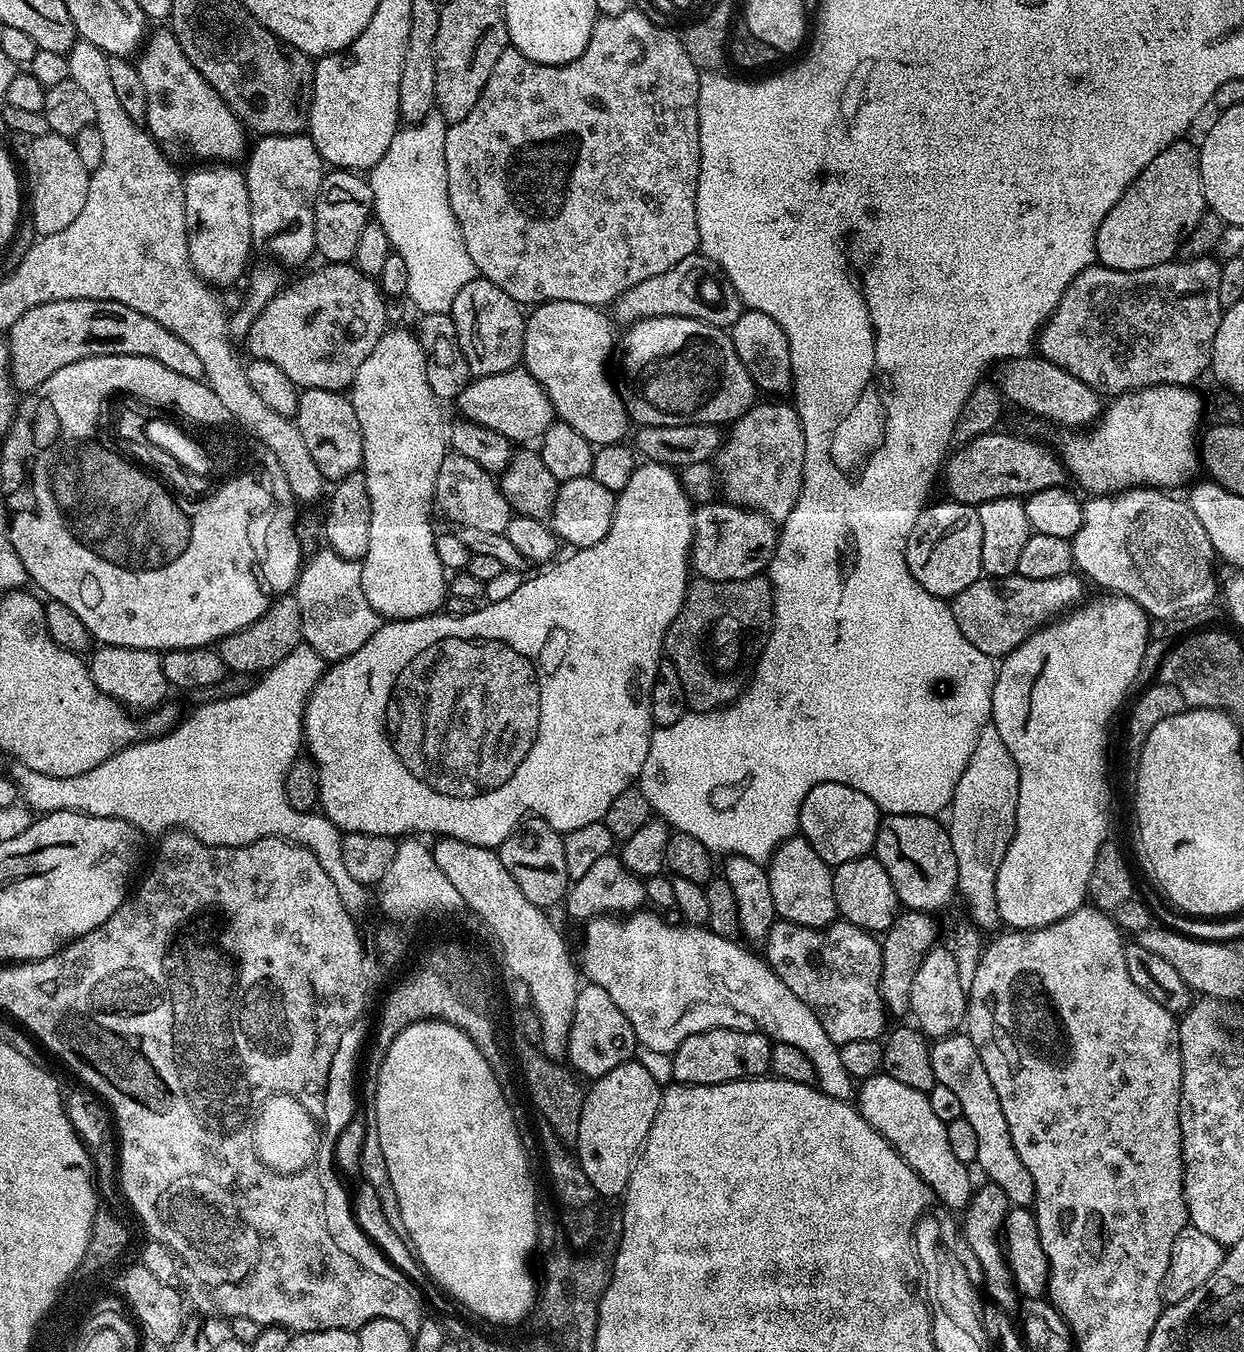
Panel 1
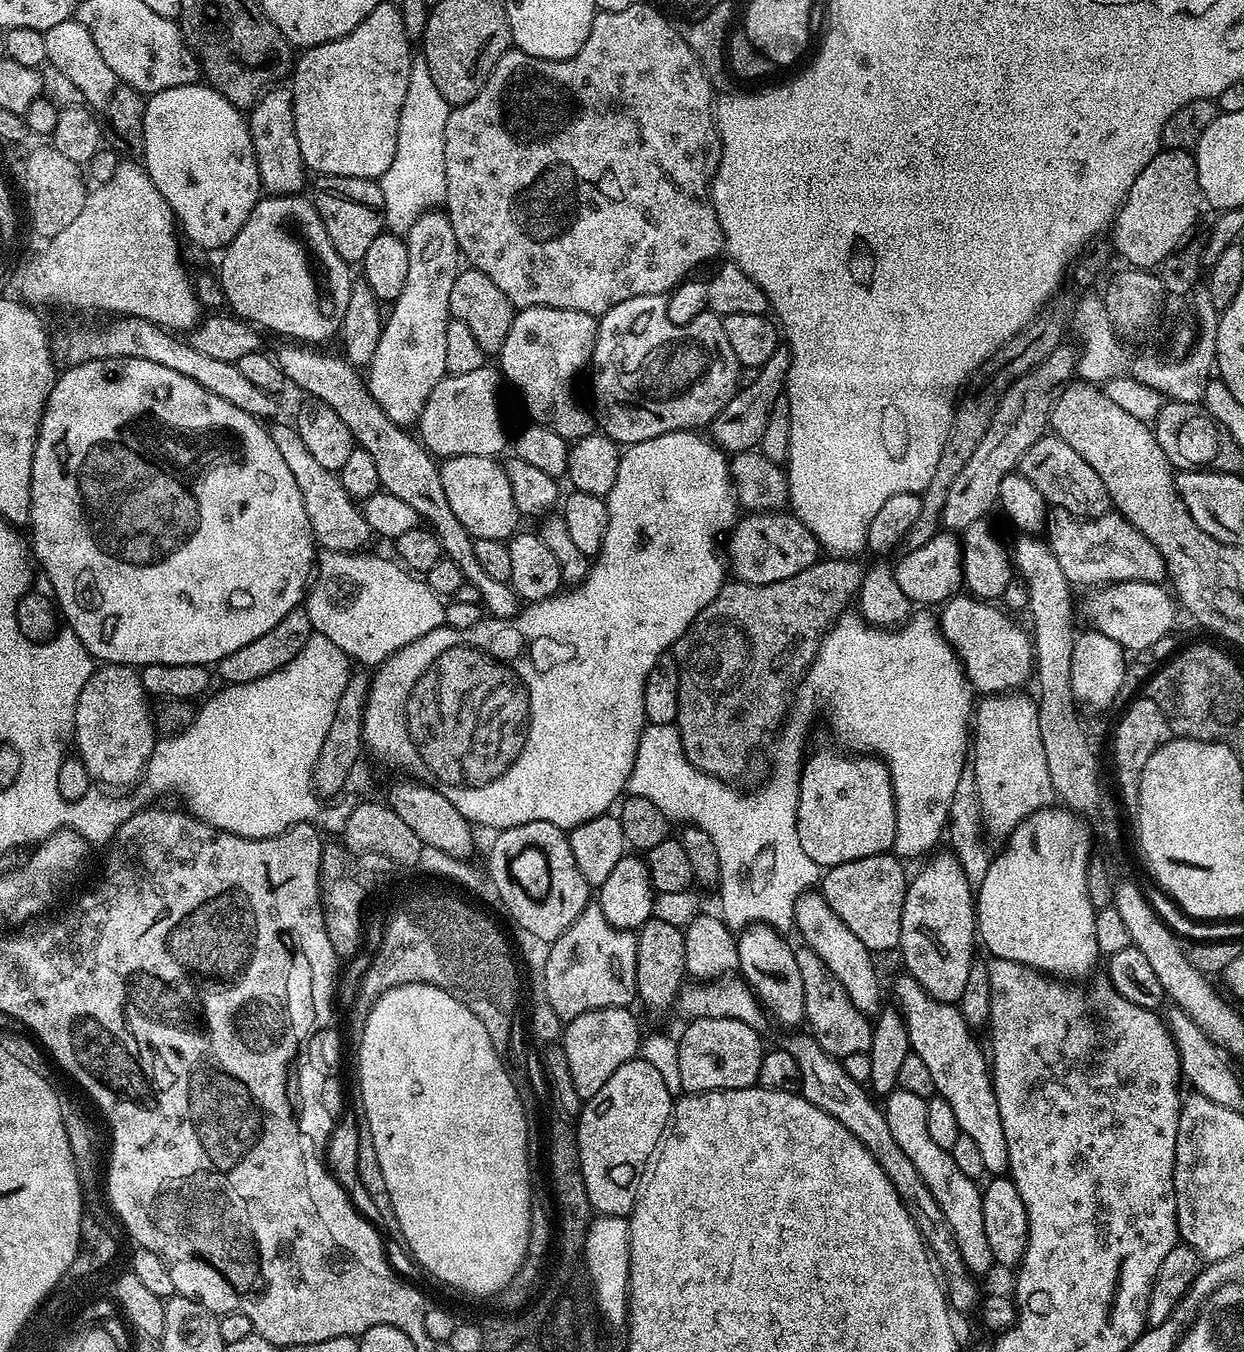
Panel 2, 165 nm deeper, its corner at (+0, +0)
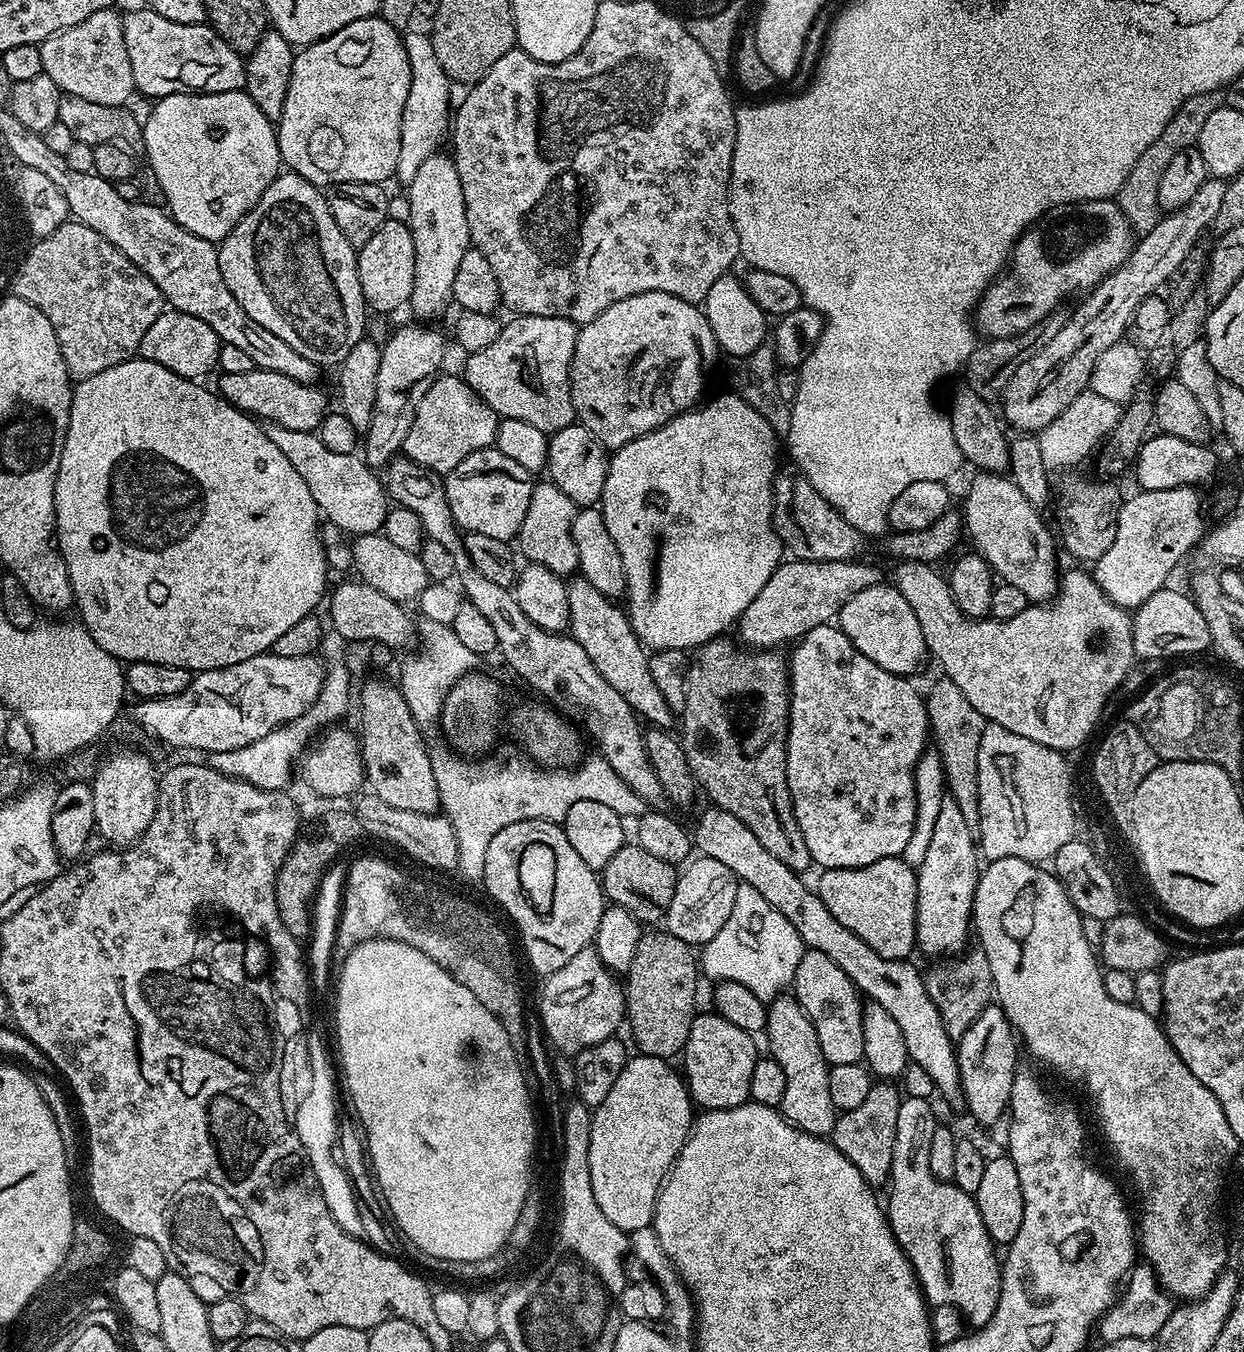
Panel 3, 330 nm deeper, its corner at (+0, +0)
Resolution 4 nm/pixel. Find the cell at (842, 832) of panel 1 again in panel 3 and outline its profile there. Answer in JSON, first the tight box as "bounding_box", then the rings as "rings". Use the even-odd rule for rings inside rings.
{"bounding_box":[786,623,930,869],"rings":[[[835,623],[814,626],[791,649],[790,671],[788,682],[792,697],[788,711],[788,745],[786,746],[786,778],[790,786],[790,798],[794,818],[798,822],[798,830],[802,830],[802,838],[806,838],[806,850],[810,850],[813,865],[821,869],[861,868],[870,866],[870,862],[878,862],[891,856],[903,857],[906,842],[910,842],[910,834],[914,834],[916,821],[916,767],[920,757],[924,755],[930,744],[930,727],[925,697],[911,683],[907,676],[895,676],[890,670],[882,670],[878,662],[870,662],[850,638]]]}

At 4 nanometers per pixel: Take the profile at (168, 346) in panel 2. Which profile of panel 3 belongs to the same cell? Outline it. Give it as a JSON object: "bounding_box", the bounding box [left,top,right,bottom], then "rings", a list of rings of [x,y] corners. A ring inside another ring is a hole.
{"bounding_box":[218,366,330,432],"rings":[[[254,366],[246,370],[246,374],[220,372],[218,378],[220,378],[219,395],[229,404],[248,413],[257,421],[277,424],[286,430],[316,432],[330,411],[328,396],[320,386],[294,382],[294,378],[286,378],[286,374],[274,374],[274,370]]]}

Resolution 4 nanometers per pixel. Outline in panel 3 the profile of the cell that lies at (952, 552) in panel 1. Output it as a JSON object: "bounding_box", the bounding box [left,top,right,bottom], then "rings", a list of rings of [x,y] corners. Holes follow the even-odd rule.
{"bounding_box":[739,559,881,650],"rings":[[[785,559],[776,567],[774,574],[770,574],[766,586],[758,590],[758,598],[754,598],[741,614],[739,643],[752,650],[776,650],[781,647],[779,644],[791,645],[799,641],[800,637],[814,630],[814,626],[835,621],[842,606],[846,606],[854,594],[881,583],[878,569],[860,563],[856,560]]]}

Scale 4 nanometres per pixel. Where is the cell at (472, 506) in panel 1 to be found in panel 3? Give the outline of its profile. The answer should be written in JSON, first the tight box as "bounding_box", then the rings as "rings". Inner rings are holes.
{"bounding_box":[443,446,534,542],"rings":[[[495,446],[470,454],[454,470],[443,477],[450,514],[461,533],[487,534],[509,542],[520,534],[522,518],[530,510],[534,483],[533,473],[527,472],[518,462],[506,458]]]}

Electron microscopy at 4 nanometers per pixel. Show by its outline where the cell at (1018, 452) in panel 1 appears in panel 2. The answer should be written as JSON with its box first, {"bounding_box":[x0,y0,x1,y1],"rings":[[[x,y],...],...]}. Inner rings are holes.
{"bounding_box":[1018,434,1110,518],"rings":[[[1046,434],[1041,440],[1034,442],[1034,446],[1026,450],[1026,454],[1022,454],[1018,472],[1030,482],[1034,482],[1034,486],[1038,486],[1042,498],[1047,500],[1052,508],[1066,510],[1070,516],[1095,518],[1109,511],[1110,501],[1102,478],[1094,474],[1086,458],[1080,457],[1070,446],[1066,446],[1066,442],[1062,442],[1062,438],[1054,434]]]}

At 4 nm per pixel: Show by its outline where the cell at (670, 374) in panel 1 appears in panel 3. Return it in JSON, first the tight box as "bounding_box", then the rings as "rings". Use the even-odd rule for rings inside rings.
{"bounding_box":[568,292,718,450],"rings":[[[647,292],[638,294],[634,298],[626,298],[622,302],[614,302],[614,306],[610,306],[610,310],[602,310],[602,314],[598,314],[598,318],[583,325],[576,333],[572,369],[568,372],[568,380],[572,384],[572,401],[576,419],[586,426],[586,430],[590,430],[590,434],[594,434],[594,438],[602,441],[605,448],[615,450],[626,446],[639,436],[650,434],[655,428],[660,428],[666,422],[670,422],[675,416],[680,416],[697,407],[698,401],[701,399],[699,396],[704,392],[704,371],[707,370],[708,364],[715,362],[716,356],[718,357],[718,345],[714,338],[714,330],[710,330],[710,322],[697,305],[682,302],[682,298],[674,298],[674,294],[662,294],[661,292]]]}

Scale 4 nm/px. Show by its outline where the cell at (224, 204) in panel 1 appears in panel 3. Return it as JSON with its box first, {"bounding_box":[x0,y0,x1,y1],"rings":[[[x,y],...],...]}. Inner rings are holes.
{"bounding_box":[142,90,281,242],"rings":[[[243,90],[223,92],[222,94],[206,94],[205,92],[170,94],[159,97],[153,104],[156,105],[153,106],[148,121],[145,119],[142,124],[142,145],[144,144],[144,152],[148,155],[147,167],[156,175],[159,191],[161,193],[164,191],[165,201],[163,200],[163,203],[166,205],[167,211],[173,220],[178,221],[186,230],[190,230],[190,234],[198,234],[198,238],[206,238],[213,242],[224,240],[234,230],[234,226],[238,226],[240,219],[260,201],[262,194],[270,186],[270,182],[274,182],[277,176],[281,175],[280,147],[276,141],[276,128],[273,121],[268,120],[266,114],[262,114],[262,110],[258,110],[258,106],[254,106],[248,93]]]}

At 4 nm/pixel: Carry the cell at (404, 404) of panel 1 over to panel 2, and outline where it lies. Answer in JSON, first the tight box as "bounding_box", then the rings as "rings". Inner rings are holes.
{"bounding_box":[366,211,462,426],"rings":[[[443,211],[423,212],[418,222],[406,234],[410,266],[406,269],[406,286],[402,286],[402,294],[391,301],[392,313],[387,313],[384,329],[378,338],[378,350],[374,358],[366,365],[366,383],[370,394],[374,394],[374,402],[386,410],[386,414],[394,423],[401,426],[412,426],[419,421],[422,410],[426,406],[426,398],[430,398],[430,390],[438,386],[444,376],[449,375],[446,366],[446,330],[450,319],[450,289],[454,286],[454,278],[462,271],[462,257],[458,238],[454,236],[454,226],[448,221]]]}

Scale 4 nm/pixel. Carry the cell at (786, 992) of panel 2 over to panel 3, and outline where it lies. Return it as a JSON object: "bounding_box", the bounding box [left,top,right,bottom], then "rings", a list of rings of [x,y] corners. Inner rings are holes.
{"bounding_box":[766,994,837,1138],"rings":[[[781,994],[767,1005],[768,1022],[766,1037],[768,1036],[768,1048],[771,1059],[782,1066],[786,1074],[786,1095],[782,1097],[779,1111],[787,1118],[789,1124],[793,1124],[798,1130],[806,1134],[814,1134],[825,1138],[831,1137],[836,1125],[837,1111],[834,1102],[830,1102],[830,1074],[829,1064],[826,1058],[822,1058],[822,1046],[818,1046],[818,1033],[814,1031],[814,1022],[802,1010],[802,1006],[791,994]]]}

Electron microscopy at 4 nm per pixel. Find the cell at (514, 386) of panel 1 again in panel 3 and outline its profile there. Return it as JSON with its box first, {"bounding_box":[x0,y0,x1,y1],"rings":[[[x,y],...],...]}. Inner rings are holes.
{"bounding_box":[403,375,498,474],"rings":[[[437,375],[426,398],[418,402],[414,426],[404,439],[403,455],[433,474],[447,474],[470,454],[496,443],[498,417],[492,407],[459,375]]]}

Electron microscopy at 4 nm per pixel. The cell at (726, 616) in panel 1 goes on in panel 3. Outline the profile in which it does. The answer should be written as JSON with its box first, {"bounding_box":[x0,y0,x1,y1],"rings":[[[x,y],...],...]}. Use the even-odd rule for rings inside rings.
{"bounding_box":[678,638,813,874],"rings":[[[717,638],[709,640],[707,644],[700,645],[699,648],[695,649],[688,665],[688,673],[686,674],[686,706],[682,713],[682,728],[684,724],[684,733],[679,733],[678,736],[680,743],[684,746],[686,762],[690,762],[690,770],[694,774],[699,791],[703,795],[705,792],[712,799],[709,801],[715,807],[734,814],[734,818],[738,818],[738,822],[742,822],[746,826],[746,830],[750,830],[750,834],[754,834],[754,838],[758,838],[758,842],[762,842],[762,846],[766,846],[766,850],[770,850],[770,854],[774,854],[774,858],[778,858],[784,865],[790,866],[790,870],[801,874],[807,873],[807,868],[811,869],[813,867],[812,855],[810,850],[806,850],[806,838],[802,838],[802,830],[798,830],[798,822],[794,818],[794,810],[792,809],[790,786],[786,778],[788,711],[790,710],[790,698],[792,697],[788,682],[789,661],[785,657],[783,660],[779,656],[781,654],[779,651],[745,650],[743,647],[737,646],[735,643],[732,645],[730,641],[724,639],[728,638]]]}

